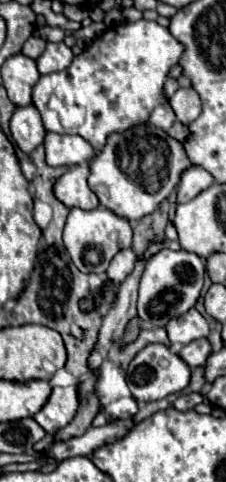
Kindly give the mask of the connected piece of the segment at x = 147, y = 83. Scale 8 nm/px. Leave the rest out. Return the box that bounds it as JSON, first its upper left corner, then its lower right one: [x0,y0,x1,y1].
[32,19,186,151]

